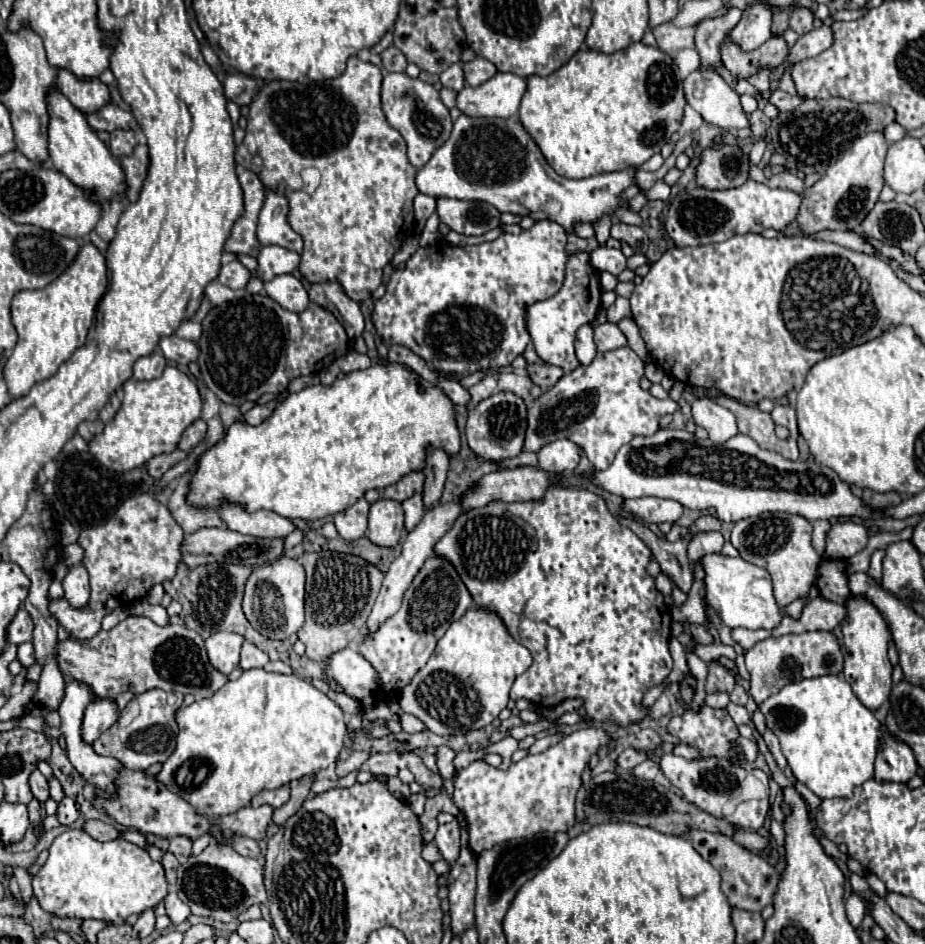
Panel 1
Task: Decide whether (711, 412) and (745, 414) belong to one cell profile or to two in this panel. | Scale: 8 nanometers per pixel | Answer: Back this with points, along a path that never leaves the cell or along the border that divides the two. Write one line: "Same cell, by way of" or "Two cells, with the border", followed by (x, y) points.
Two cells, with the border (712, 397), (712, 399), (716, 403), (718, 403), (718, 405), (721, 405), (722, 407), (729, 409), (734, 414), (739, 432)

